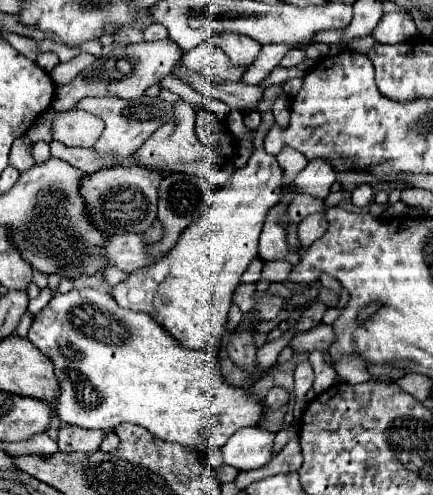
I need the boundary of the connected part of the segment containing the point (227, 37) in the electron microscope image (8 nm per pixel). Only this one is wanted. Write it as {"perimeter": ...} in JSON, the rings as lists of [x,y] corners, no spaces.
{"perimeter":[[[227,31],[225,35],[213,35],[213,39],[207,39],[209,43],[221,47],[233,63],[247,63],[251,65],[261,51],[261,45],[245,35],[233,35],[233,31]]]}

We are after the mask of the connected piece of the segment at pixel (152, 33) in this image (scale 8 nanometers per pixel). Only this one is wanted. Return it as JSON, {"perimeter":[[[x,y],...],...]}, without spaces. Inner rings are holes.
{"perimeter":[[[153,23],[145,29],[145,41],[159,41],[159,39],[167,39],[167,37],[169,37],[169,33],[159,23]]]}

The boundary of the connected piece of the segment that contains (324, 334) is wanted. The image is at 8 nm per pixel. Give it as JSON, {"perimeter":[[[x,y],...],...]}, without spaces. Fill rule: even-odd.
{"perimeter":[[[317,325],[311,331],[305,333],[297,333],[291,341],[291,349],[293,351],[313,351],[313,349],[321,349],[327,351],[331,347],[331,343],[335,341],[335,331],[331,325]]]}

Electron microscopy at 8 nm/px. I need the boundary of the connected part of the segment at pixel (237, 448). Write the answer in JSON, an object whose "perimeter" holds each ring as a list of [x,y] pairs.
{"perimeter":[[[263,427],[239,429],[221,447],[223,463],[231,465],[231,467],[235,467],[239,471],[259,469],[271,459],[273,439],[275,439],[275,435],[265,431]]]}

